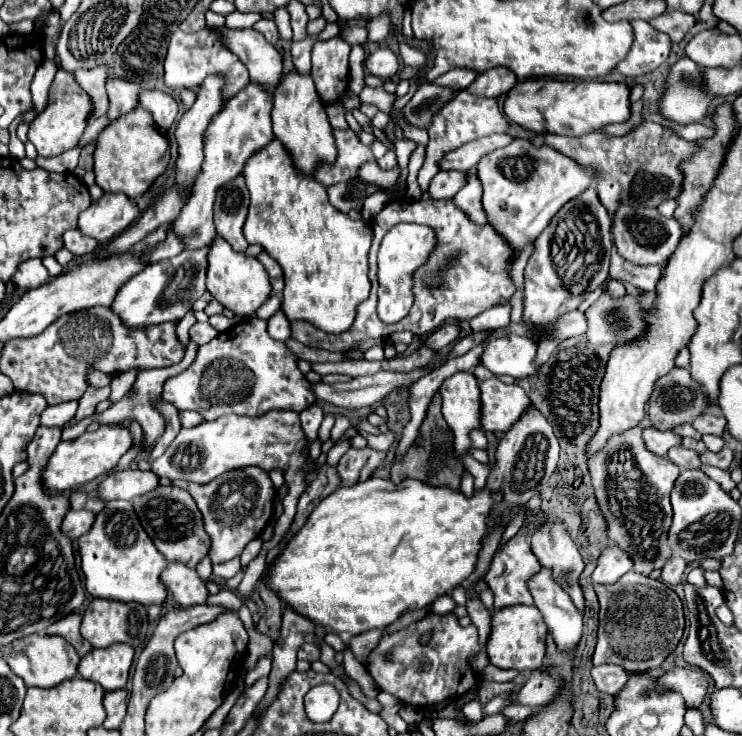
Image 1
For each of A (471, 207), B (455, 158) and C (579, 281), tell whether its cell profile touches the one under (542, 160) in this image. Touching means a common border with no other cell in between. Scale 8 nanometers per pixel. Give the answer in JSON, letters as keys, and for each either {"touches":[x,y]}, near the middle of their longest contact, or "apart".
{"A":{"touches":[482,194]},"B":{"touches":[492,151]},"C":{"touches":[559,210]}}

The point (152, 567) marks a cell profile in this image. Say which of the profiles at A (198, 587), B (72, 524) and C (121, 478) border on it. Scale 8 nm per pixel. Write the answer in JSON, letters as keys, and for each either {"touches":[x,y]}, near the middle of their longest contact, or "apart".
{"A":{"touches":[160,579]},"B":{"touches":[89,528]},"C":{"touches":[118,499]}}

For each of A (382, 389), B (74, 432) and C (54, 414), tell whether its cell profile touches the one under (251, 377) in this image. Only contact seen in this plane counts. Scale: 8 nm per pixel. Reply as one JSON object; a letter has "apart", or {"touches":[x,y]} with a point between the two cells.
{"A":{"touches":[313,393]},"B":{"touches":[180,371]},"C":"apart"}

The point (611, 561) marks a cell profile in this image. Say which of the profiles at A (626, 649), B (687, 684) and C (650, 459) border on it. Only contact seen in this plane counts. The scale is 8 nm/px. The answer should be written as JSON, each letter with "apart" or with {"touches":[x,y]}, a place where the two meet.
{"A":{"touches":[612,583]},"B":"apart","C":{"touches":[625,552]}}

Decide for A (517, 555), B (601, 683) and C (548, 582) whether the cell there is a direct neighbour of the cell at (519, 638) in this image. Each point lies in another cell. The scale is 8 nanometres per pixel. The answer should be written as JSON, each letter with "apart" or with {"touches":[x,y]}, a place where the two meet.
{"A":{"touches":[513,605]},"B":"apart","C":{"touches":[543,617]}}

